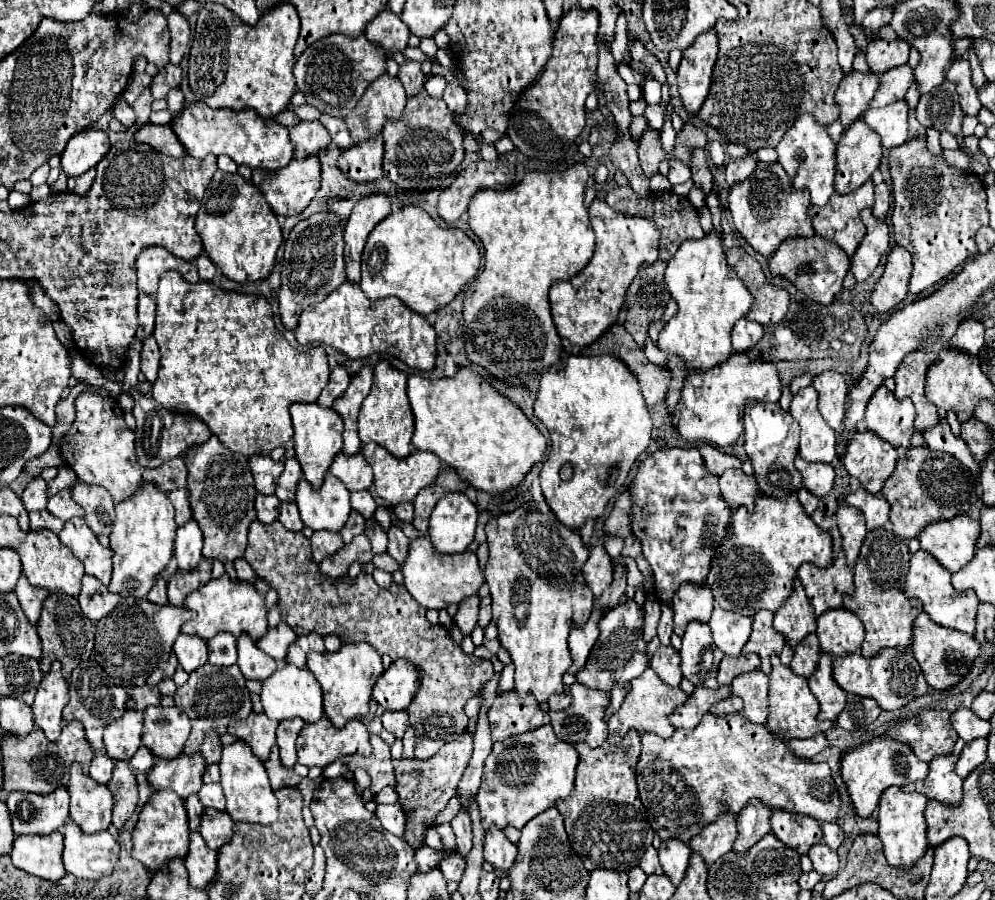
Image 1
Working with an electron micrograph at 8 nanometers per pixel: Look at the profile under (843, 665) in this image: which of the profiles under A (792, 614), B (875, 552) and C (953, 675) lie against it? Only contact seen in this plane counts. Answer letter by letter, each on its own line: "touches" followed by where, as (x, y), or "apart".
A: apart
B: touches (881, 652)
C: touches (920, 668)

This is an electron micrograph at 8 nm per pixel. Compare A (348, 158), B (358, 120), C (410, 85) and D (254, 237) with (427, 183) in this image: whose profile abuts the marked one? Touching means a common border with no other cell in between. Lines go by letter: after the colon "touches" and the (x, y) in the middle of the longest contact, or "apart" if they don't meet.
A: touches (383, 155)
B: touches (395, 119)
C: touches (416, 95)
D: apart

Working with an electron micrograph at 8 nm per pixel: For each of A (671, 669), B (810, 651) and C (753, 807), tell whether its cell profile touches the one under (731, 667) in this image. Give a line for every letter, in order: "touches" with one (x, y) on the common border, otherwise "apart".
A: apart
B: apart
C: apart

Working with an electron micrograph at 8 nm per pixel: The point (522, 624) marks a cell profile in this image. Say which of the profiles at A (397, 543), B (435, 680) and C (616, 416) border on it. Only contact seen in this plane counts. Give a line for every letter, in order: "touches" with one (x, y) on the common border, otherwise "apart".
A: apart
B: apart
C: touches (558, 519)

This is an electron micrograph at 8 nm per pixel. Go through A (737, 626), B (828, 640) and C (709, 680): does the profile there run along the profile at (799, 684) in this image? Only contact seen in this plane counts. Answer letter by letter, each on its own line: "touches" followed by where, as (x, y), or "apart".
A: apart
B: apart
C: apart

